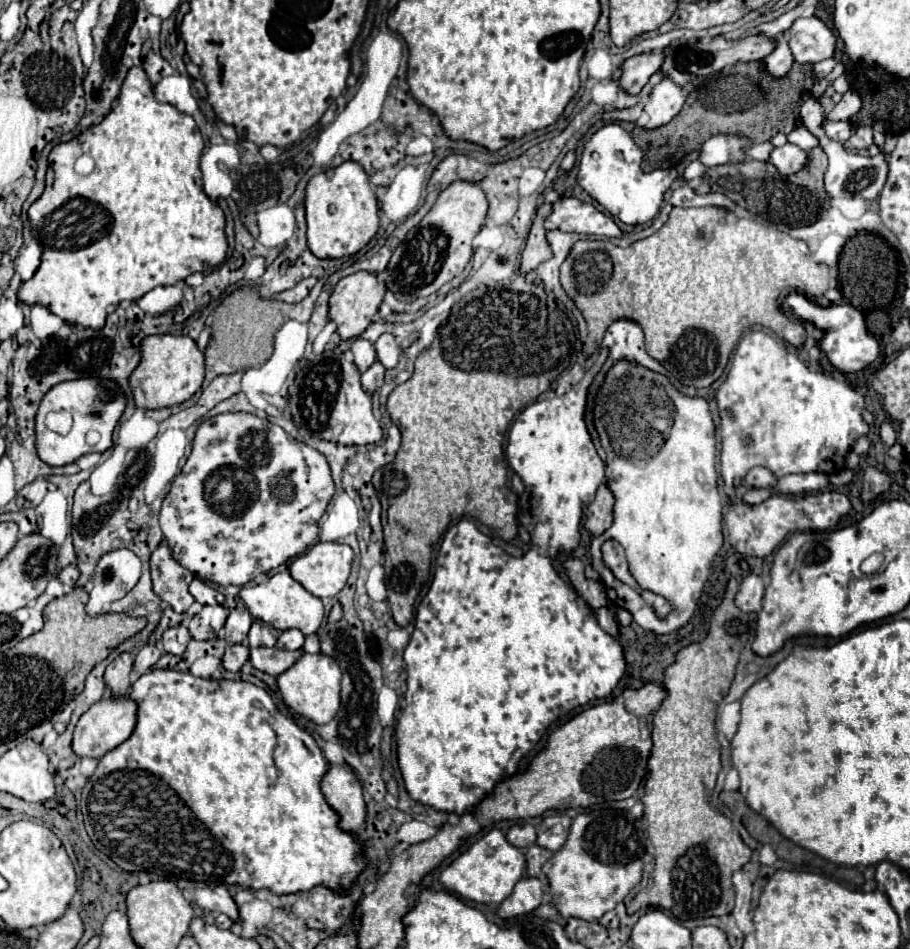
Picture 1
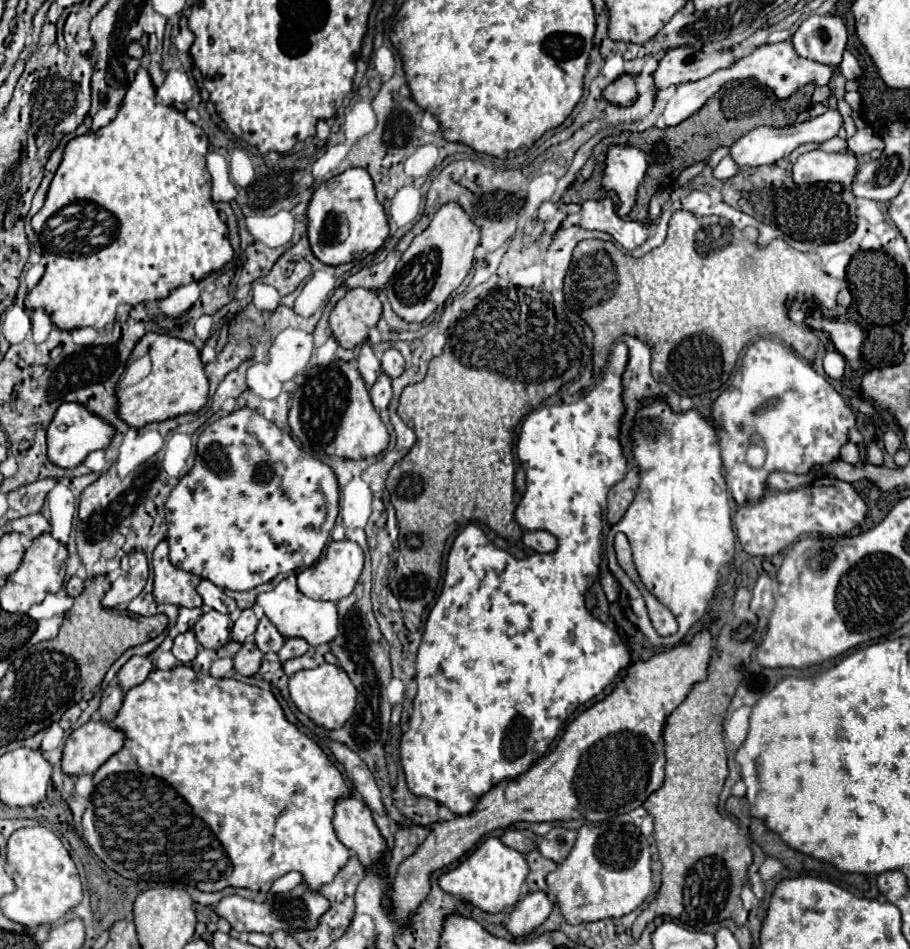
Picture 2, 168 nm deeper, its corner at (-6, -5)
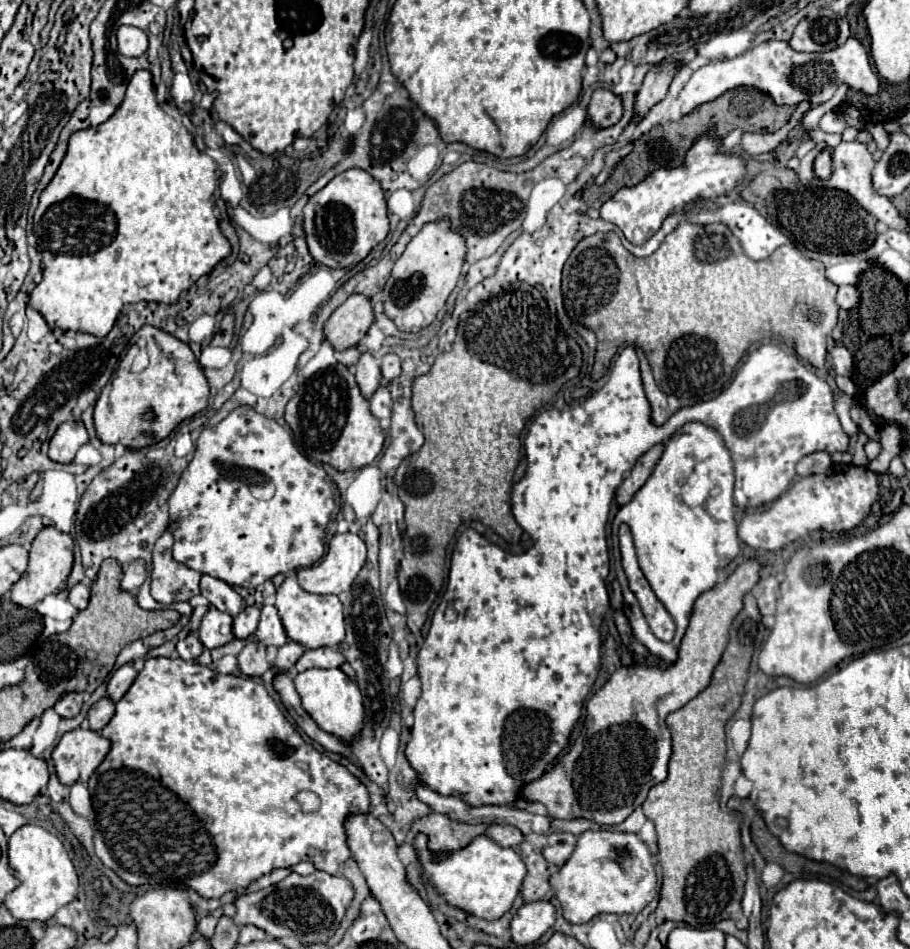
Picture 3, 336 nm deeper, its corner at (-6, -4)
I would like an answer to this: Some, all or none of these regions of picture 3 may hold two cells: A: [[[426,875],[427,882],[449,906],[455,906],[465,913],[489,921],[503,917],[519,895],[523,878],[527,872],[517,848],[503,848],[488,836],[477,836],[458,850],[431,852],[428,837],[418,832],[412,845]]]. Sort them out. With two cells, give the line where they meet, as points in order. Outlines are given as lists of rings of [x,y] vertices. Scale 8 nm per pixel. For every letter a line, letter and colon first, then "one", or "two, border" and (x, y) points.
A: one

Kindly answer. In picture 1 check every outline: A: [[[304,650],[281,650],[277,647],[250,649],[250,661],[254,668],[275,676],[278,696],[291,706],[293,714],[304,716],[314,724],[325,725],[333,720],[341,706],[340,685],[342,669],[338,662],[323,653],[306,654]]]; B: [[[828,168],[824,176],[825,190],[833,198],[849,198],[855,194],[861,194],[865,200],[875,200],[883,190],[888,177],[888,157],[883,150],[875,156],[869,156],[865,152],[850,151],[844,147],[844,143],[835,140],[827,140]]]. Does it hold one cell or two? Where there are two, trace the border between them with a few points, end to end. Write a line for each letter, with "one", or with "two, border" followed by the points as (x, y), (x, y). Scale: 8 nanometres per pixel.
A: two, border (304, 653), (290, 666), (276, 677)
B: one

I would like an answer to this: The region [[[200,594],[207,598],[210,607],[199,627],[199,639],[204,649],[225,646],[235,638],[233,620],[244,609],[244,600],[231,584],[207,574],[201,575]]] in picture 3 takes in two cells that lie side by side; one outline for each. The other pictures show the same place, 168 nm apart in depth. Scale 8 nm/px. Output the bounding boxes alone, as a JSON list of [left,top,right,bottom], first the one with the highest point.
[[200,575,245,618],[198,606,235,650]]

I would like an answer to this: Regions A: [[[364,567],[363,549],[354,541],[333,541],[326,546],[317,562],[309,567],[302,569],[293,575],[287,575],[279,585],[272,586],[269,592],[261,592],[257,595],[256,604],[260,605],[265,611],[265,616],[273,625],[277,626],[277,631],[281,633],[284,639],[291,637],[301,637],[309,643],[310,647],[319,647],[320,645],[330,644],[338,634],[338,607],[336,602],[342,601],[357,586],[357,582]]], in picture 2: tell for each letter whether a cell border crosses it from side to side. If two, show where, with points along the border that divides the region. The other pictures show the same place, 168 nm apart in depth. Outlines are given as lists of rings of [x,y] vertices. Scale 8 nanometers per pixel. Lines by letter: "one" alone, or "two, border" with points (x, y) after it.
A: two, border (294, 573), (296, 584), (305, 594), (315, 599), (335, 602)

